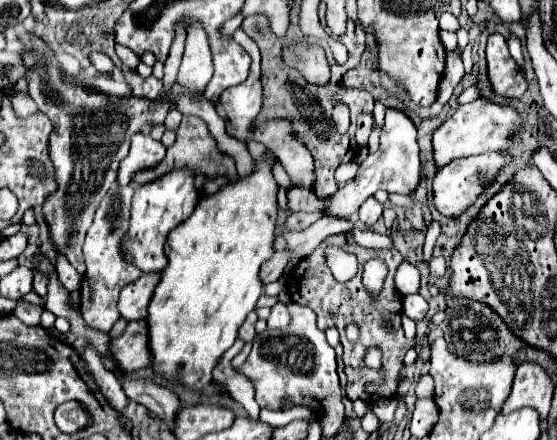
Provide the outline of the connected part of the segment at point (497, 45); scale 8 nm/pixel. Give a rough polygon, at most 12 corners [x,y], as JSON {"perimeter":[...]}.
{"perimeter":[[502,34],[486,46],[488,80],[500,96],[520,98],[528,82]]}

